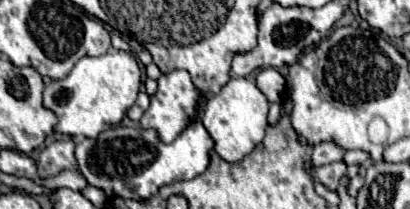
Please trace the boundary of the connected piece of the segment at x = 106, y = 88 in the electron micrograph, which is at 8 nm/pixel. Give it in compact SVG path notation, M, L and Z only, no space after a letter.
M108 50L104 56L80 58L70 74L62 80L52 80L44 88L44 108L52 110L58 118L54 132L64 136L96 138L100 132L120 124L128 108L136 102L142 84L138 62L128 52Z

